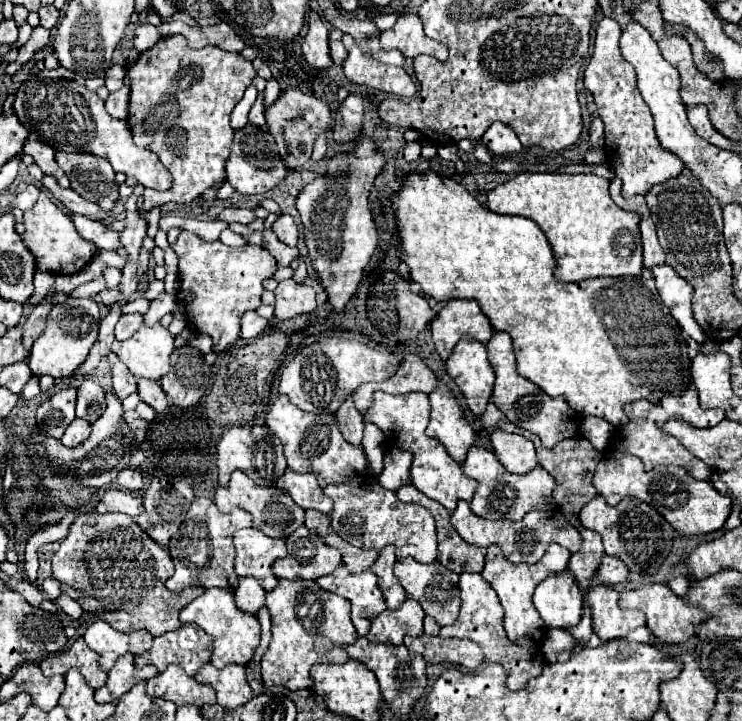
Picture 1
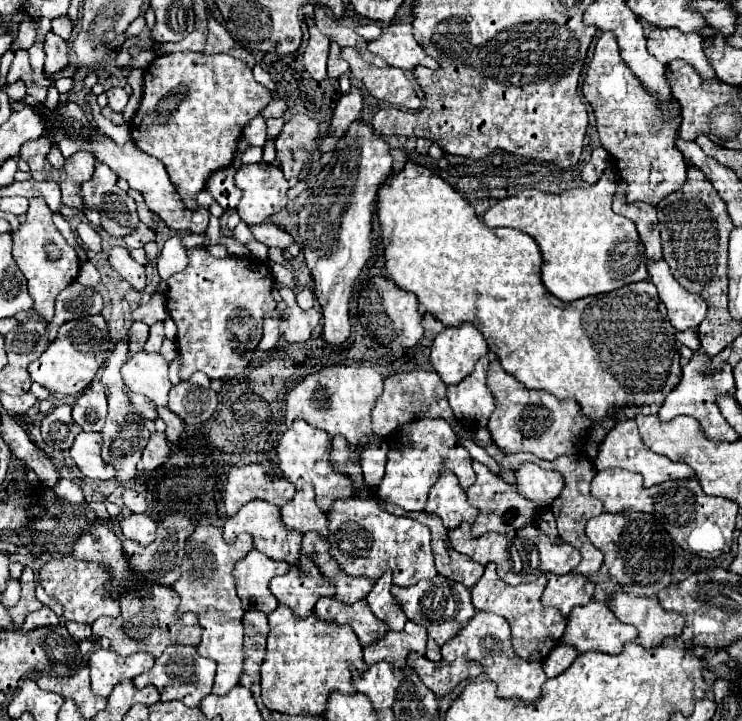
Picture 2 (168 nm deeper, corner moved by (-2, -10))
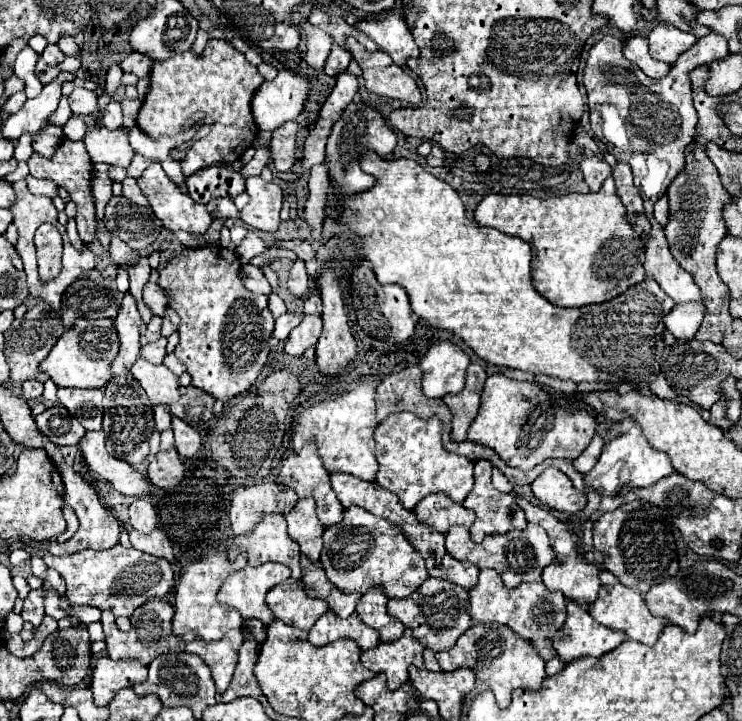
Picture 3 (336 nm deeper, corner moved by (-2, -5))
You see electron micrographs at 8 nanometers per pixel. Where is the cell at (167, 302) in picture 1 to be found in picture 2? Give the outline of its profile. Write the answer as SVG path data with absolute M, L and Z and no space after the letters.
M156 321L156 323L150 327L150 337L148 337L144 349L146 349L146 351L160 351L162 339L164 339L164 323L162 323L162 321Z

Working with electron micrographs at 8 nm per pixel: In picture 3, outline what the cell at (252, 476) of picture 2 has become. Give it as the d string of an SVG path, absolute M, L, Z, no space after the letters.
M264 482L258 486L236 488L230 520L236 536L250 534L264 514L288 514L298 502L298 496L290 488L282 488L276 482Z

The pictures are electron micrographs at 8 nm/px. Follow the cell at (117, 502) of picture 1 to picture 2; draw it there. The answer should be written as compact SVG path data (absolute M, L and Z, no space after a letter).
M126 515L120 517L120 525L124 527L124 537L130 537L142 545L152 543L156 535L156 521L148 515Z

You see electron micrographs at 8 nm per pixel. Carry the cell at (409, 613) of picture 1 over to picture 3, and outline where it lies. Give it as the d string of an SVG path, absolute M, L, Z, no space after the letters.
M404 630L404 636L398 642L380 644L374 650L362 652L362 666L374 674L384 674L388 690L398 690L398 686L408 682L408 668L412 664L420 670L424 668L422 652L424 646L414 642L412 634Z

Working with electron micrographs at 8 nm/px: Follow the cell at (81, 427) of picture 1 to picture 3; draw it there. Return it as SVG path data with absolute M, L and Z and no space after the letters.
M86 432L86 436L80 440L80 450L90 470L96 472L100 478L108 480L120 494L150 500L152 490L146 478L138 470L134 470L128 462L110 456L106 452L104 440L106 436L102 432Z

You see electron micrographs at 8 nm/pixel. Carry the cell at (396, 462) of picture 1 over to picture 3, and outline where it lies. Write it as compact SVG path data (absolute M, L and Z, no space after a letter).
M410 412L390 414L386 420L382 420L374 432L376 442L376 458L380 464L380 470L376 474L376 482L394 492L406 510L414 510L414 506L428 494L446 494L454 502L464 502L464 498L470 494L474 486L474 464L458 454L450 454L444 450L442 440L442 422L438 418L414 418Z

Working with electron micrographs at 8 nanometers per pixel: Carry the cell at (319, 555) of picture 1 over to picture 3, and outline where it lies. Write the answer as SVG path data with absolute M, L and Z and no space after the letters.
M292 578L286 580L282 586L270 590L270 594L266 594L266 604L276 620L282 620L284 624L306 632L322 614L328 612L326 602L306 598L306 590L302 590L302 580L294 582Z

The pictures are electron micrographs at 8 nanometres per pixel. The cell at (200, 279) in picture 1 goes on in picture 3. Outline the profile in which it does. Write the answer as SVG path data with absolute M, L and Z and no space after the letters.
M222 246L184 248L178 256L172 256L166 268L160 272L160 286L174 294L170 306L182 318L178 330L180 344L176 348L176 356L192 376L192 386L212 394L216 400L222 400L224 404L228 404L234 396L248 392L268 360L268 340L274 330L274 316L268 310L268 296L252 294L242 286L240 260L236 258L236 254Z

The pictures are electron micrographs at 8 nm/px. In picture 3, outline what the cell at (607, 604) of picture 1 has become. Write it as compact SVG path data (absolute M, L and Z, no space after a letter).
M576 602L568 604L568 620L554 634L554 650L564 664L578 658L600 658L620 646L626 636L620 630L610 630L596 622L588 610Z

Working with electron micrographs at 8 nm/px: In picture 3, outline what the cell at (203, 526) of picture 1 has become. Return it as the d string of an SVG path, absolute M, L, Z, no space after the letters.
M212 552L202 560L196 560L188 564L186 572L180 578L178 590L176 590L176 602L174 602L174 620L172 620L172 634L174 636L184 636L188 632L194 632L200 640L212 642L212 640L222 640L228 630L232 628L242 628L242 620L238 618L238 612L230 606L222 606L216 600L216 594L222 586L222 582L242 570L246 566L246 558L240 554L234 562L230 562L224 554Z

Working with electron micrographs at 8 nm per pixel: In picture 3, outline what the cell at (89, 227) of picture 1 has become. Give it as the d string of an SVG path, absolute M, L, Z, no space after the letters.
M148 282L144 288L144 304L156 314L156 316L166 316L166 308L170 308L170 294L166 300L166 290L162 290L160 286Z

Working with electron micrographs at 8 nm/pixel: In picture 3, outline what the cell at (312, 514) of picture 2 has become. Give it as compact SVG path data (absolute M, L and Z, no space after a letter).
M314 498L300 500L288 514L288 534L294 542L298 542L300 552L308 556L312 562L318 562L322 550L322 532L324 526L316 518Z

